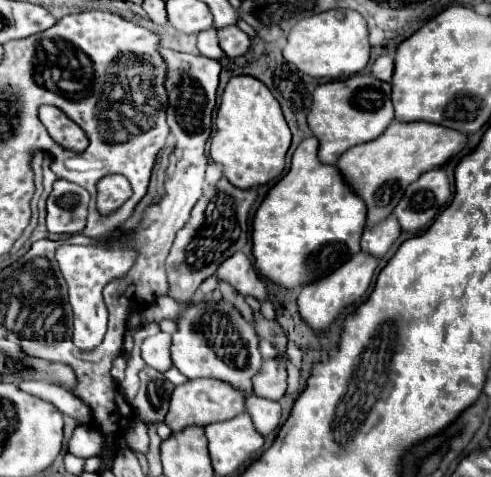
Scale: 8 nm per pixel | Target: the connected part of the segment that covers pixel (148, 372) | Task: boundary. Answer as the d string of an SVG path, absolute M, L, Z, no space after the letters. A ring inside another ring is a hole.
M144 367L140 387L144 387L144 391L138 391L138 395L132 403L136 417L144 419L144 423L164 421L174 385L160 371L156 371L152 367Z

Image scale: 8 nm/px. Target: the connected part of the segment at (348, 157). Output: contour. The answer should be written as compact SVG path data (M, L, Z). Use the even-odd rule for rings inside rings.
M392 123L376 141L352 147L346 153L342 153L336 167L342 173L346 185L350 185L350 189L366 203L368 207L366 227L372 227L392 215L394 207L404 195L404 189L412 181L416 181L420 173L434 167L442 167L448 159L458 155L464 145L466 145L464 133L444 129L442 125Z

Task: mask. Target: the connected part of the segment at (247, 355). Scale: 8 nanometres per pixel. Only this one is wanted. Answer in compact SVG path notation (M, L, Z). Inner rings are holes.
M204 301L192 305L184 317L180 317L178 331L172 335L172 361L174 367L188 379L210 377L230 383L234 389L244 393L244 397L252 395L252 377L262 365L262 357L258 353L256 335L250 337L242 331L250 331L250 325L242 319L230 303L224 301Z

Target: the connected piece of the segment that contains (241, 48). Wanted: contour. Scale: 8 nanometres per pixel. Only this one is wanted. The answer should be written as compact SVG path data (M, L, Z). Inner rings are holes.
M236 25L220 27L220 29L216 29L216 35L218 35L222 51L228 57L238 57L238 55L246 53L250 47L250 37L244 31L240 31Z

